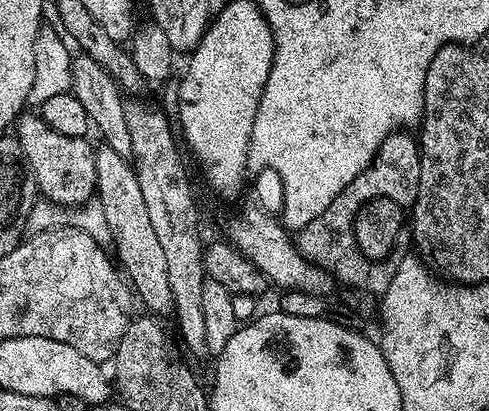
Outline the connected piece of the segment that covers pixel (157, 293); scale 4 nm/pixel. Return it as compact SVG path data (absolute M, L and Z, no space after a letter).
M102 144L96 150L95 186L96 200L101 200L101 213L105 216L105 225L113 236L113 245L117 248L116 260L123 270L138 302L146 305L153 315L172 314L173 295L171 279L167 275L167 259L163 255L163 246L155 235L155 227L151 223L151 215L147 211L147 203L143 199L143 191L139 187L137 171L126 158L120 157L109 145Z

